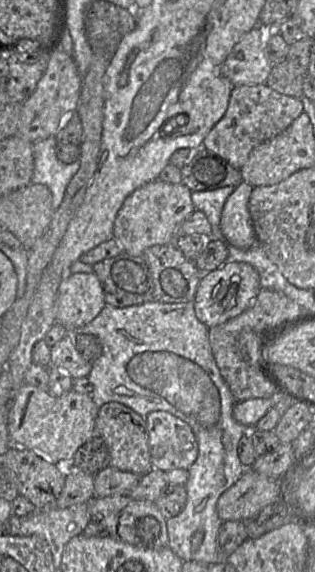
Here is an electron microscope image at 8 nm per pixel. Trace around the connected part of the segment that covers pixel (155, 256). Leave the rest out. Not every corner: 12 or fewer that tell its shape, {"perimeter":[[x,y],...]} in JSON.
{"perimeter":[[175,243],[142,257],[155,301],[194,302],[202,273]]}

